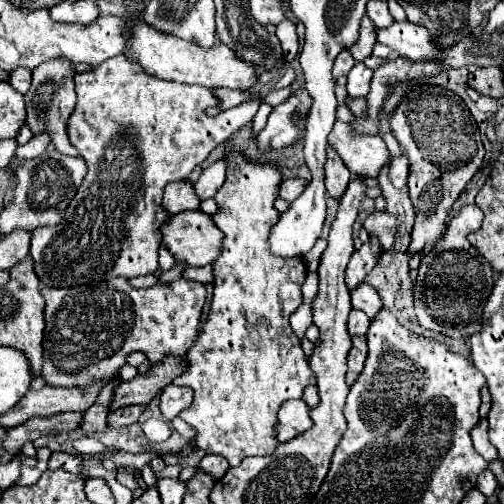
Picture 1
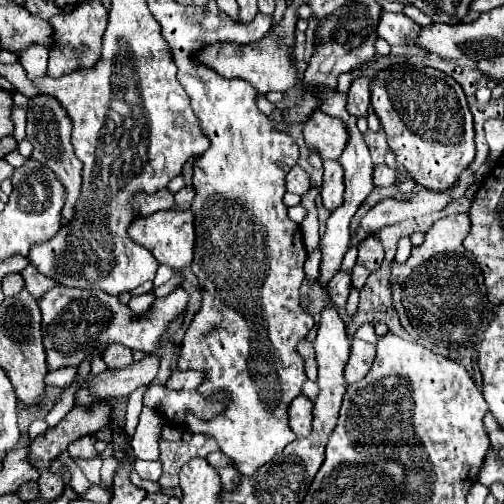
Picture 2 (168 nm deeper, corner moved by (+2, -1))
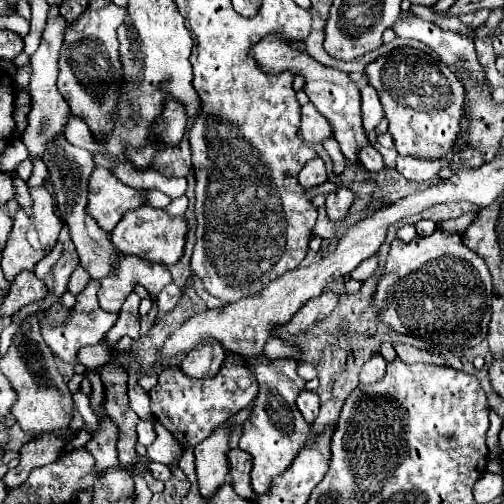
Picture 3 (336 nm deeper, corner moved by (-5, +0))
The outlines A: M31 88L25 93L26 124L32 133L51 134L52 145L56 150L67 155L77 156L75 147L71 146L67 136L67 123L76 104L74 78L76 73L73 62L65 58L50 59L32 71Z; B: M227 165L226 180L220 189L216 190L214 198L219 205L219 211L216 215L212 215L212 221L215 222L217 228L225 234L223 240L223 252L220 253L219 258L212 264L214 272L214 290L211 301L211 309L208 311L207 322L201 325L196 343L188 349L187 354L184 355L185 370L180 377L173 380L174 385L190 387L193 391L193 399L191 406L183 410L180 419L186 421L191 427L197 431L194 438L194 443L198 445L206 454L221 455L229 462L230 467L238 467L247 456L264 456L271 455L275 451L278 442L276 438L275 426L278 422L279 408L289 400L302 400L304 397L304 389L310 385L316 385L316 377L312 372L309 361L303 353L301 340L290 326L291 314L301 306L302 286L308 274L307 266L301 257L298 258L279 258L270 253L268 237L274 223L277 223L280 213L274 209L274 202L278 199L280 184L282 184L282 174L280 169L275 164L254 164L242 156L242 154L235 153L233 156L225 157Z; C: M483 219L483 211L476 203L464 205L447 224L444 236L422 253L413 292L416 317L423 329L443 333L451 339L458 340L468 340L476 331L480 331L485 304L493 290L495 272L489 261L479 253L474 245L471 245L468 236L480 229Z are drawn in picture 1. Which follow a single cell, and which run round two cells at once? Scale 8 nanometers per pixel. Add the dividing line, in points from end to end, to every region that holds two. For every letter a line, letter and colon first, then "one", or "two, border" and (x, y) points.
A: one
B: one
C: one

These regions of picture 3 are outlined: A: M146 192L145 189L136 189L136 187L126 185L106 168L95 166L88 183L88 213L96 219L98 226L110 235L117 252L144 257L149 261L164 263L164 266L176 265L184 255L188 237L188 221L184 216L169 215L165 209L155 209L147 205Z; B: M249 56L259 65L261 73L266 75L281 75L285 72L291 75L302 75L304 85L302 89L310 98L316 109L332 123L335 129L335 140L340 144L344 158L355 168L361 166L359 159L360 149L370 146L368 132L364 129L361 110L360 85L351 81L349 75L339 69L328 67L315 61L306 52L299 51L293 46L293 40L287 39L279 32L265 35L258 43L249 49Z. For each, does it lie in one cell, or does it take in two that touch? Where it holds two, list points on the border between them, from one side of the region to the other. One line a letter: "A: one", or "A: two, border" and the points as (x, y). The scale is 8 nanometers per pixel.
A: two, border (146, 205), (128, 211), (109, 234)
B: one

